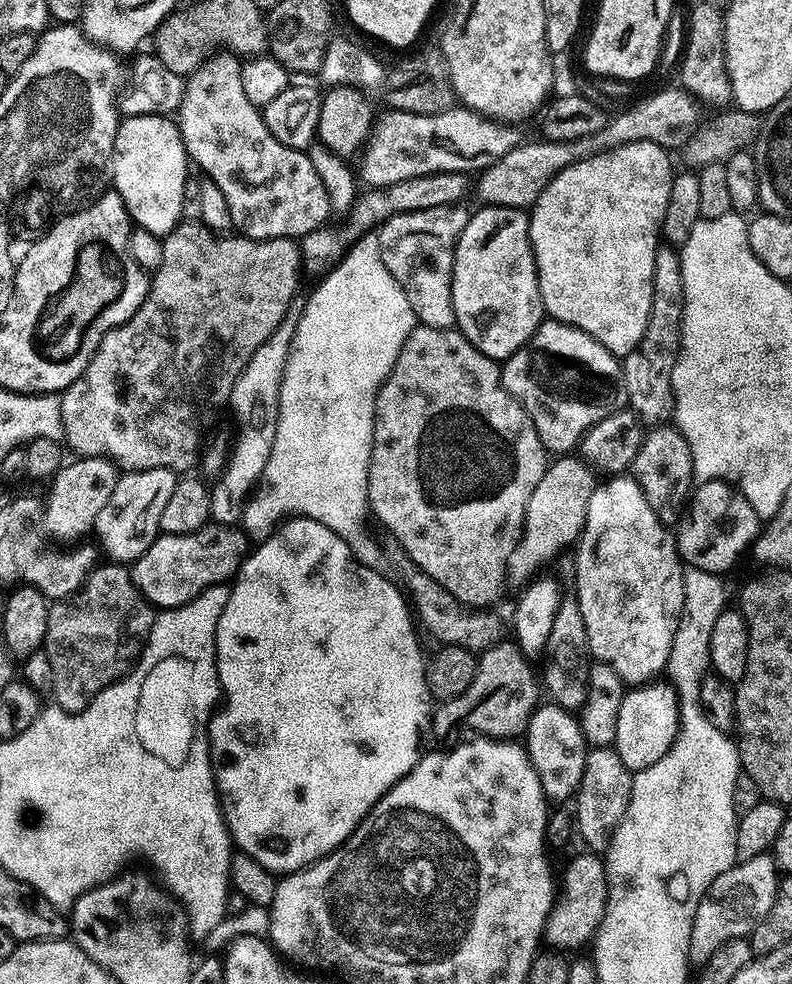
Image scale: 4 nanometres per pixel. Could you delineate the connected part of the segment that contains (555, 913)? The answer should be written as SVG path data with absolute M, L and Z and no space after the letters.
M599 855L576 856L564 872L564 885L559 885L552 913L544 925L543 939L548 940L553 949L580 948L596 935L596 928L602 922L608 905L608 869Z

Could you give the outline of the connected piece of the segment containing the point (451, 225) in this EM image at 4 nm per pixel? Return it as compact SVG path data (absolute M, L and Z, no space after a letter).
M464 206L427 208L398 212L379 225L382 262L394 274L398 286L410 298L417 321L426 328L450 328L455 325L452 301L452 267L456 257L456 240L466 226L469 209Z

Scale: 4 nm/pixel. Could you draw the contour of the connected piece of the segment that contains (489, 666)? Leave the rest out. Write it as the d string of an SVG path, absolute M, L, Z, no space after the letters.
M501 642L492 645L492 647L479 653L476 662L476 673L470 682L470 686L466 686L466 690L462 690L462 694L453 696L451 700L443 701L435 709L434 719L431 721L430 728L433 728L438 735L444 736L448 732L448 720L461 720L468 728L476 728L477 733L491 736L493 738L516 738L527 729L528 720L536 711L541 703L542 684L536 681L536 672L532 669L533 661L525 656L524 651L520 649L520 645L515 642Z

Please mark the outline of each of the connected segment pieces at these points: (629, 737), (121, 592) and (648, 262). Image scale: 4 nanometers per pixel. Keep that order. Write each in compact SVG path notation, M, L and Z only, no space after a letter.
M645 682L639 686L633 687L631 690L625 691L622 698L622 710L618 710L618 730L616 731L615 750L619 756L631 758L631 756L648 756L644 758L655 758L664 756L670 750L670 746L676 740L676 736L680 733L680 703L676 697L676 689L672 687L671 683L663 682L664 684L656 684L660 682Z
M104 562L93 568L84 579L84 587L67 600L53 603L48 609L48 625L43 651L50 654L50 666L54 666L54 686L52 692L56 700L55 707L63 712L81 712L88 703L106 686L116 683L137 663L144 651L148 635L155 622L157 613L152 612L153 605L147 604L145 593L141 592L137 581L127 572L120 562Z
M649 140L630 142L617 148L608 148L593 156L587 156L585 160L579 160L563 168L548 183L546 190L542 190L542 194L530 209L528 233L532 243L532 253L536 259L536 273L538 274L540 297L544 303L545 313L553 320L561 320L564 324L569 324L586 334L590 334L590 338L594 338L602 346L606 346L606 350L613 352L617 358L629 356L638 346L638 342L642 342L642 334L646 334L646 322L650 318L650 302L652 301L654 258L656 257L658 241L662 236L662 225L666 206L670 202L670 186L674 175L674 167L672 168L671 162L668 161L668 156L669 153L665 149Z

